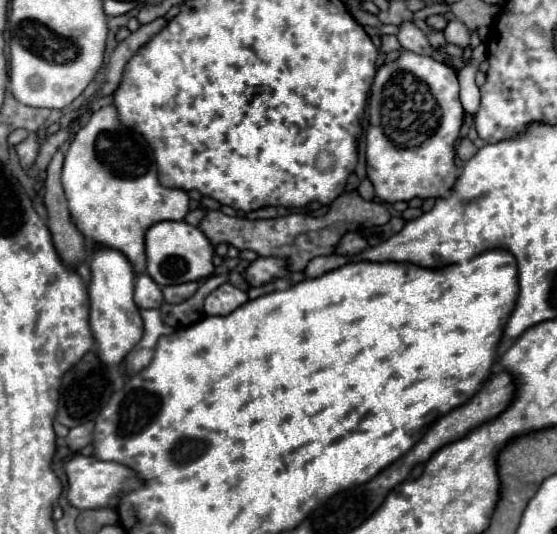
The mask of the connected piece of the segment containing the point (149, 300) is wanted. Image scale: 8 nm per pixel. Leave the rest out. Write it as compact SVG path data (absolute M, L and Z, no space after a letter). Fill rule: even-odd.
M139 273L137 275L137 281L135 281L135 303L141 309L157 309L163 303L161 287L147 273Z

